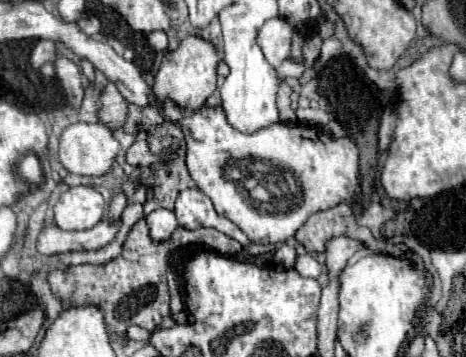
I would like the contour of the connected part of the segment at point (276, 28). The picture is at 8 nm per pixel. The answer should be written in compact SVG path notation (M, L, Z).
M270 19L266 25L262 25L258 33L258 45L270 65L278 67L282 61L292 59L292 35L294 27L282 19Z

